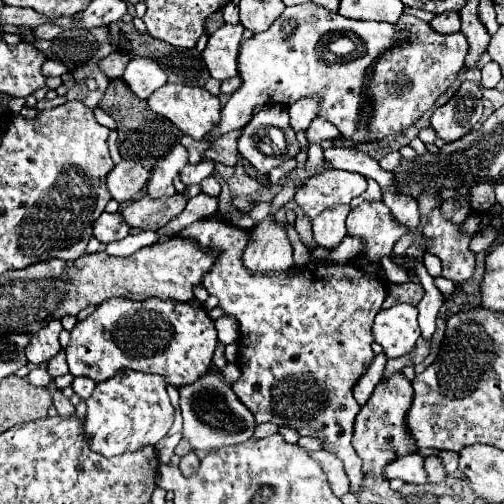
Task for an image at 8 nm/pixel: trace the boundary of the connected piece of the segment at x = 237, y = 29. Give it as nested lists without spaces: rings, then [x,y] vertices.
[[[223,24],[209,36],[207,48],[203,50],[203,60],[211,78],[215,80],[229,80],[237,76],[237,50],[245,28],[243,24]]]

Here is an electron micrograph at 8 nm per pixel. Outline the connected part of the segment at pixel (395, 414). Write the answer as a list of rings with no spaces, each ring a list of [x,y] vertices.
[[[399,372],[389,380],[389,384],[377,384],[369,402],[361,408],[355,420],[355,434],[353,434],[353,448],[357,456],[363,460],[363,472],[371,476],[377,484],[387,482],[385,468],[397,460],[399,456],[415,454],[417,442],[409,432],[407,426],[407,412],[413,402],[413,386],[411,382]]]

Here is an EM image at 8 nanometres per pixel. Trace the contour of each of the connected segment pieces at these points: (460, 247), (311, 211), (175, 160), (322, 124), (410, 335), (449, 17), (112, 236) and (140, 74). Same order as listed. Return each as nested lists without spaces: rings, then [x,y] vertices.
[[[439,208],[431,214],[431,220],[423,228],[423,234],[431,238],[427,252],[441,258],[443,276],[455,282],[471,278],[475,268],[475,254],[467,248],[469,236],[459,234],[459,226],[445,220],[439,214]]]
[[[325,170],[321,176],[299,186],[294,199],[309,199],[302,209],[311,220],[333,204],[351,204],[353,198],[367,190],[367,178],[345,170]]]
[[[177,144],[171,154],[163,160],[159,160],[159,164],[155,166],[149,182],[147,182],[147,190],[151,198],[163,198],[163,196],[173,196],[175,188],[173,188],[173,178],[181,172],[181,168],[187,164],[187,148],[183,144]]]
[[[315,118],[313,124],[307,128],[307,140],[309,142],[323,142],[323,140],[335,140],[339,138],[341,132],[337,130],[337,126],[333,126],[331,122],[327,122],[325,118]]]
[[[395,304],[375,316],[373,336],[375,342],[383,346],[387,358],[405,356],[415,348],[415,342],[421,336],[417,314],[419,310],[413,304]]]
[[[443,12],[443,14],[439,14],[439,16],[435,16],[433,20],[431,20],[431,28],[435,30],[435,32],[441,32],[441,34],[453,34],[453,32],[459,32],[459,26],[461,26],[461,22],[459,22],[459,16],[457,16],[457,12]]]
[[[103,212],[95,226],[93,226],[93,236],[103,242],[103,244],[109,244],[109,242],[115,242],[115,240],[121,240],[129,234],[129,226],[123,222],[121,214],[107,214]]]
[[[135,58],[127,64],[123,80],[143,100],[147,100],[157,88],[167,84],[167,72],[153,58]]]

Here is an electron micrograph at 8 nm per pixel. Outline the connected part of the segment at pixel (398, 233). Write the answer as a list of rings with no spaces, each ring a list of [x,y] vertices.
[[[363,202],[355,206],[347,216],[347,232],[349,236],[361,238],[363,252],[361,258],[371,266],[379,268],[381,258],[389,256],[395,242],[407,234],[407,226],[399,224],[387,204],[379,202]]]

